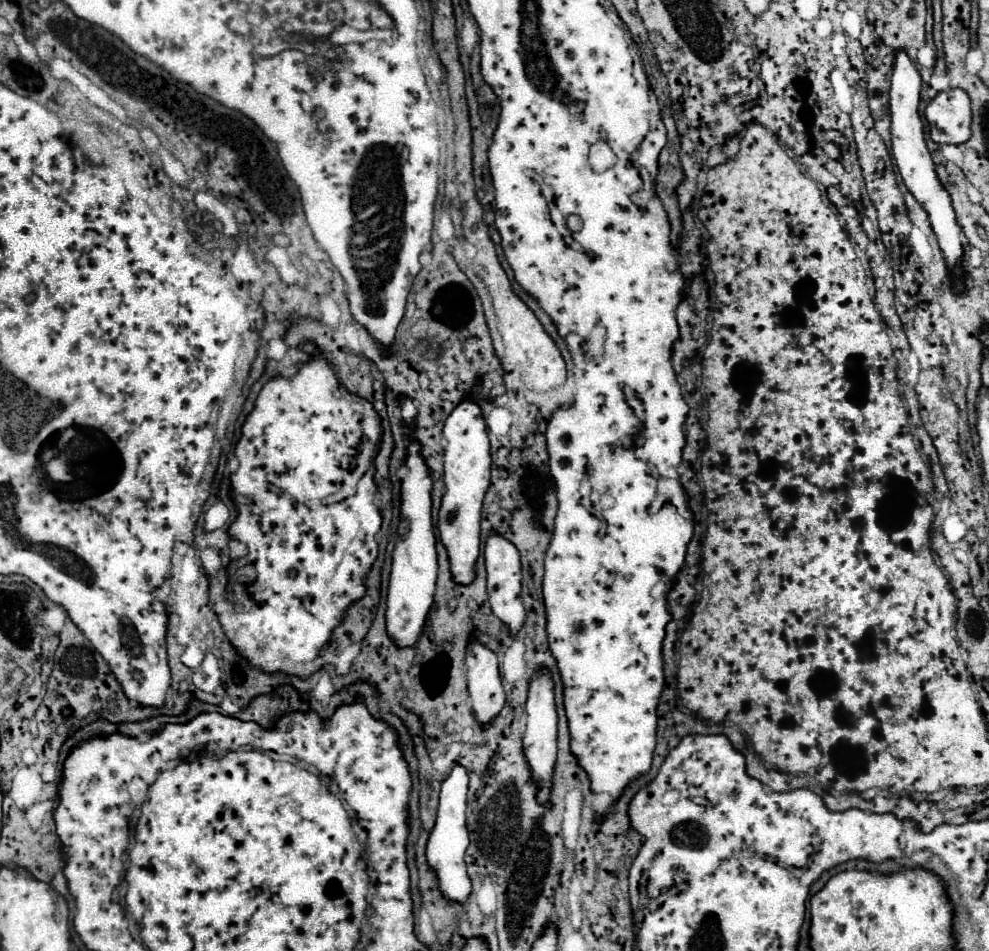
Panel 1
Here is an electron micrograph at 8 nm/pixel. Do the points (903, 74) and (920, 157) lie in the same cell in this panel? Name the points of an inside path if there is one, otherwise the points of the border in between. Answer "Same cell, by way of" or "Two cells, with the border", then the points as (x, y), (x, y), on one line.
Same cell, by way of (907, 100)

